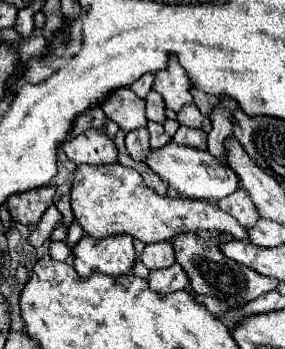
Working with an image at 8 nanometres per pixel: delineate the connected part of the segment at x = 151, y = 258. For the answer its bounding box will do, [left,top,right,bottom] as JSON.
[141,241,175,269]

